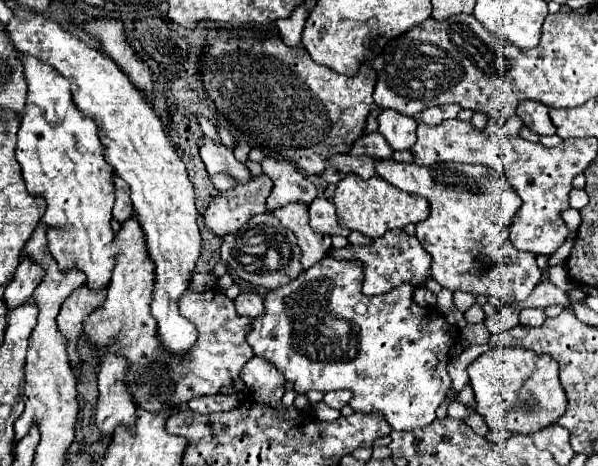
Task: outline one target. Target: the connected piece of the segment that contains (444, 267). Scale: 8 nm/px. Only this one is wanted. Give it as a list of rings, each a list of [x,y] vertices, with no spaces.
[[[378,159],[376,175],[430,203],[430,215],[416,225],[416,237],[432,255],[430,271],[442,287],[472,295],[494,295],[504,301],[524,301],[532,293],[540,281],[536,255],[512,247],[508,231],[522,199],[498,171],[448,161],[420,167],[416,163]]]

